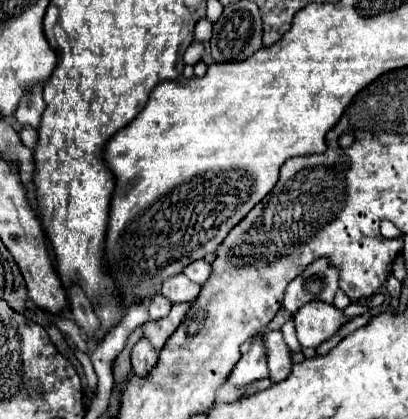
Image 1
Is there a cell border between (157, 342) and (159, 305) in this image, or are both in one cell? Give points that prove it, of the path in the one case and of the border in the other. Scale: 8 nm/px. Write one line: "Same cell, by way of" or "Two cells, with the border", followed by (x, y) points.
Two cells, with the border (150, 321), (159, 320), (160, 318), (165, 318), (166, 316), (169, 316), (169, 313), (171, 312), (173, 305)

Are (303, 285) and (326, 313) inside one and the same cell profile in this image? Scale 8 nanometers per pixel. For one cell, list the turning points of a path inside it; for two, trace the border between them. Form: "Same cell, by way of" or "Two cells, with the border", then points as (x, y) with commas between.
Two cells, with the border (293, 315), (296, 314), (296, 312), (298, 312), (298, 310), (300, 310), (302, 306), (308, 304), (308, 302), (322, 301), (333, 303)

